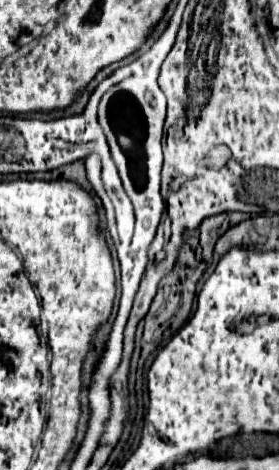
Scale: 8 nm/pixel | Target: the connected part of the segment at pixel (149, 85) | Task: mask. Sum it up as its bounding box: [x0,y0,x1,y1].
[98,70,167,330]

